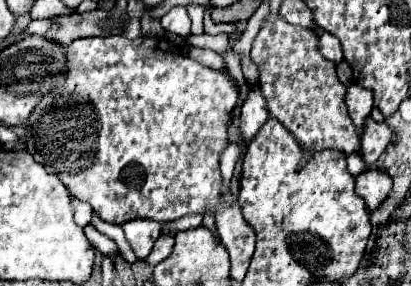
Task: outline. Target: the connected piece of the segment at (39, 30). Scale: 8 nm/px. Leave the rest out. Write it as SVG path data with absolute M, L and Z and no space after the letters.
M50 19L30 21L28 27L20 33L20 39L22 39L22 37L28 37L28 35L44 35L44 33L46 33L46 25L50 25Z

